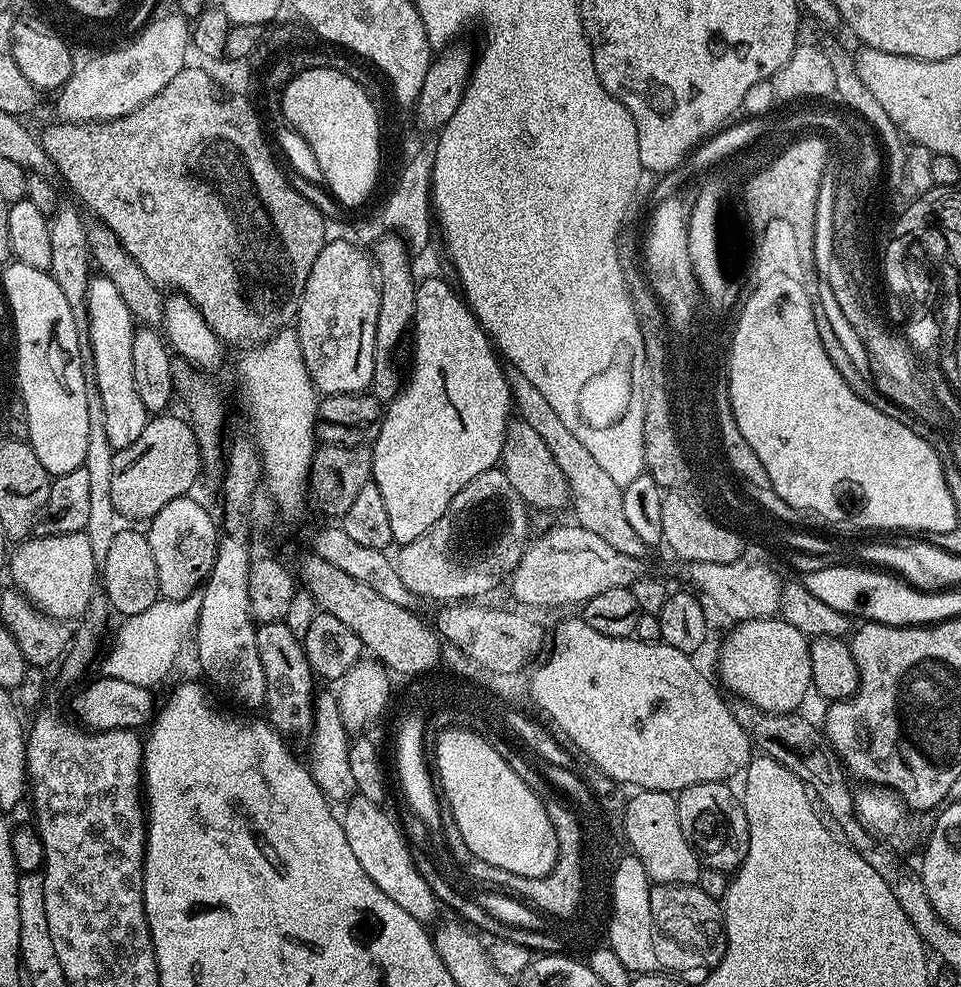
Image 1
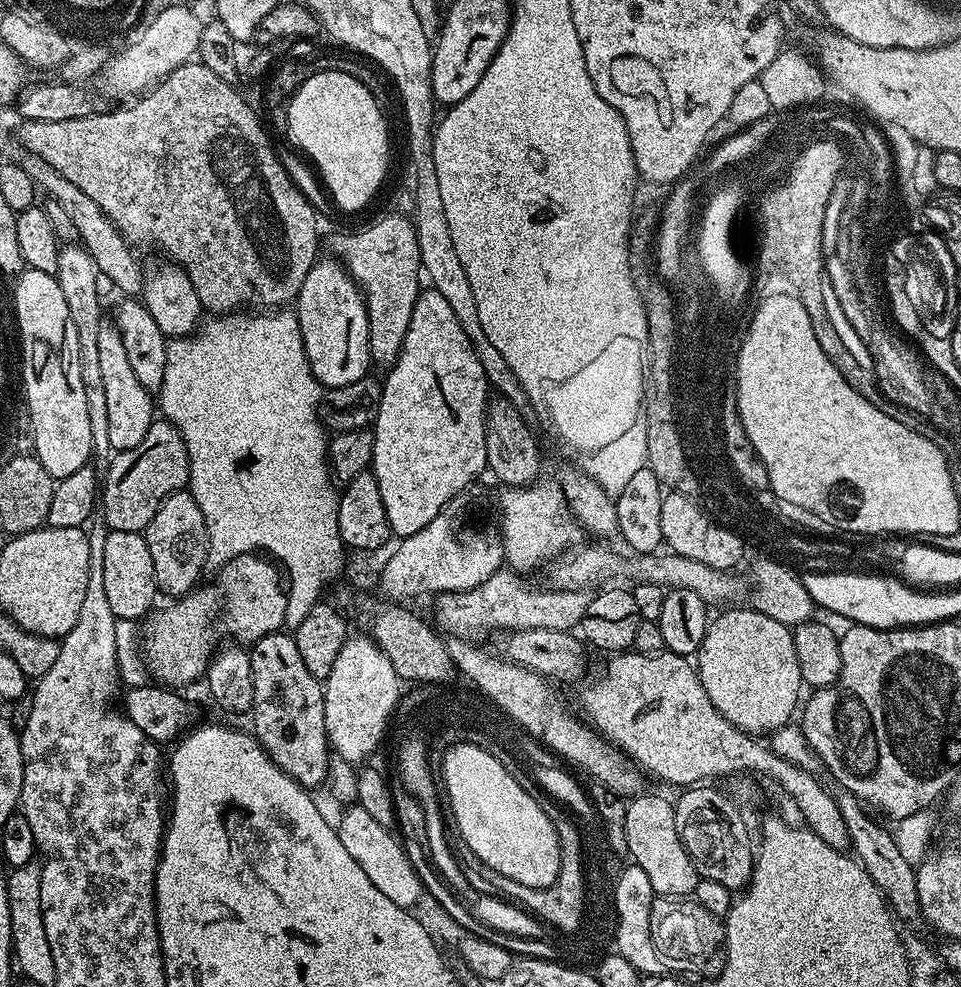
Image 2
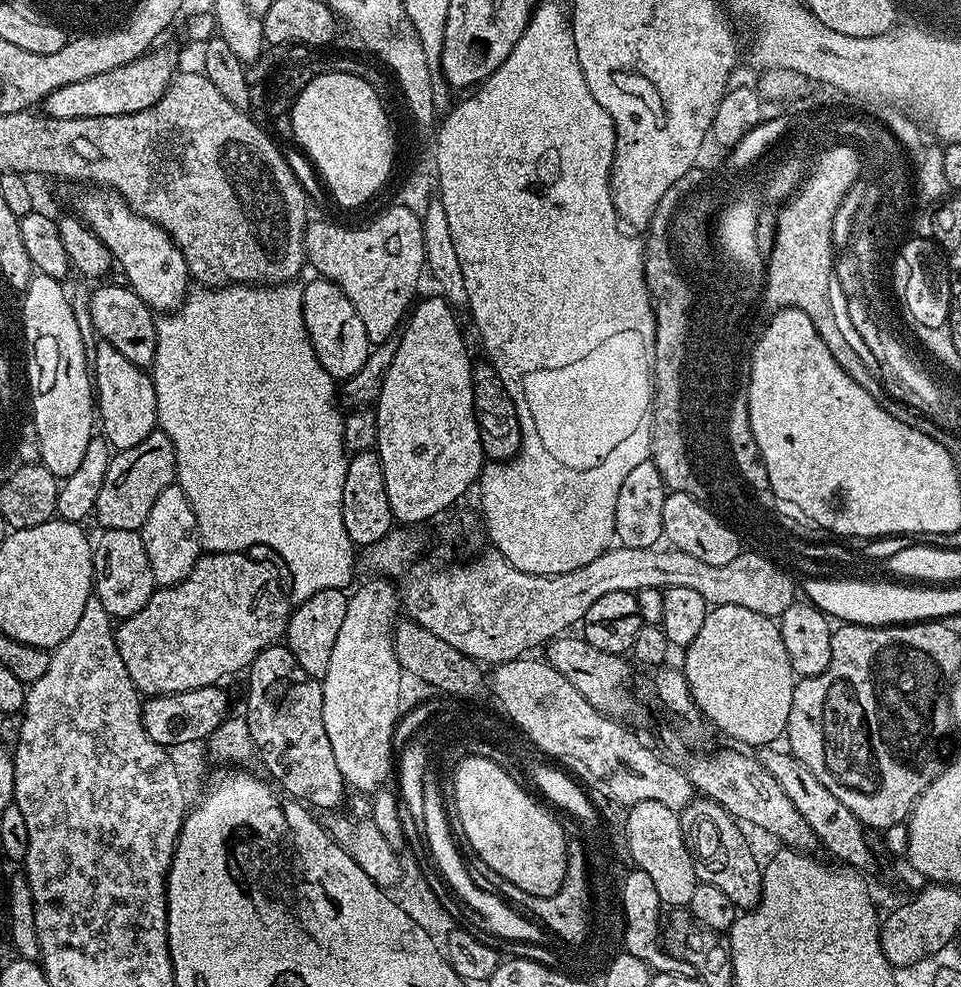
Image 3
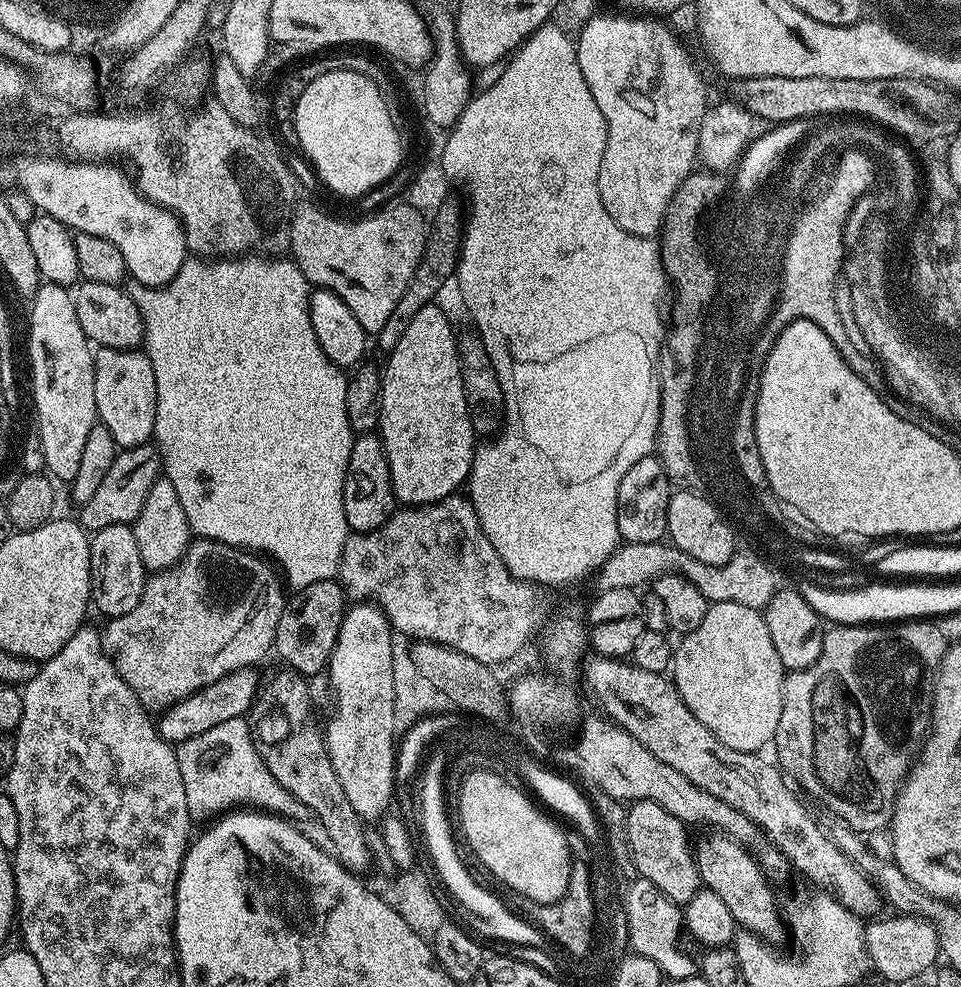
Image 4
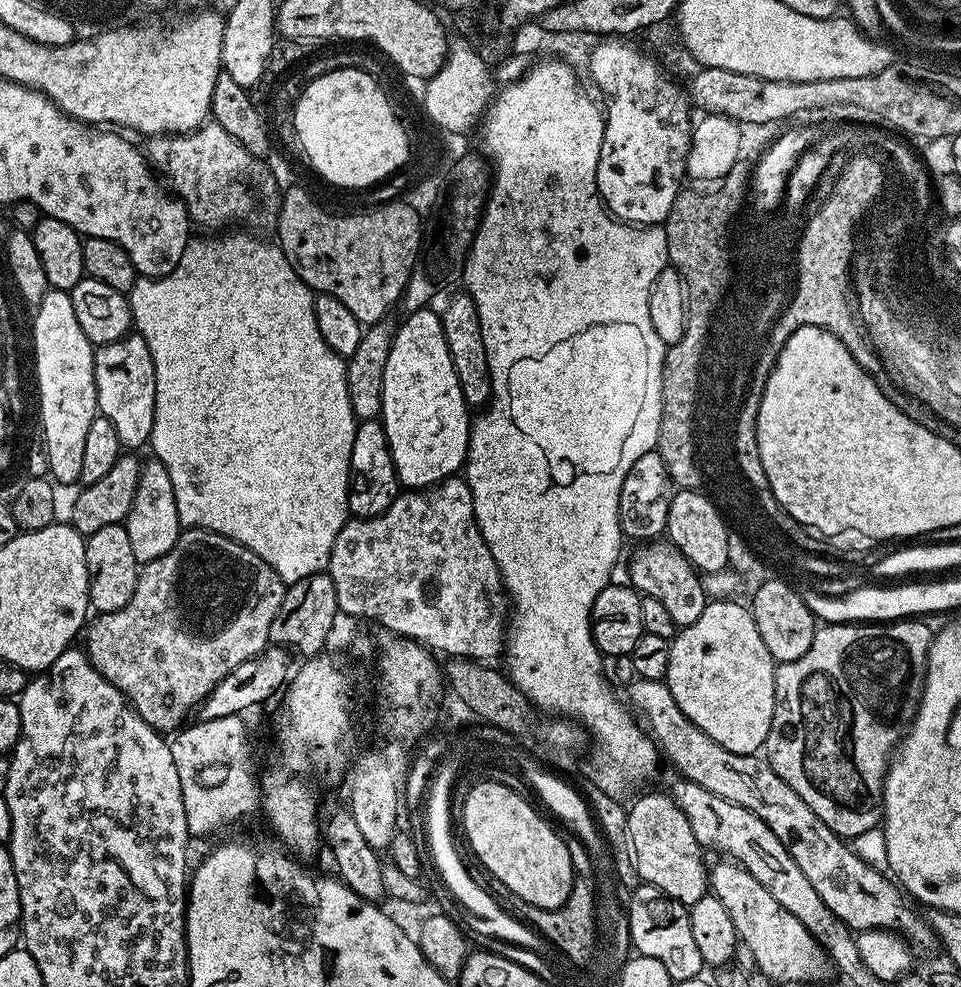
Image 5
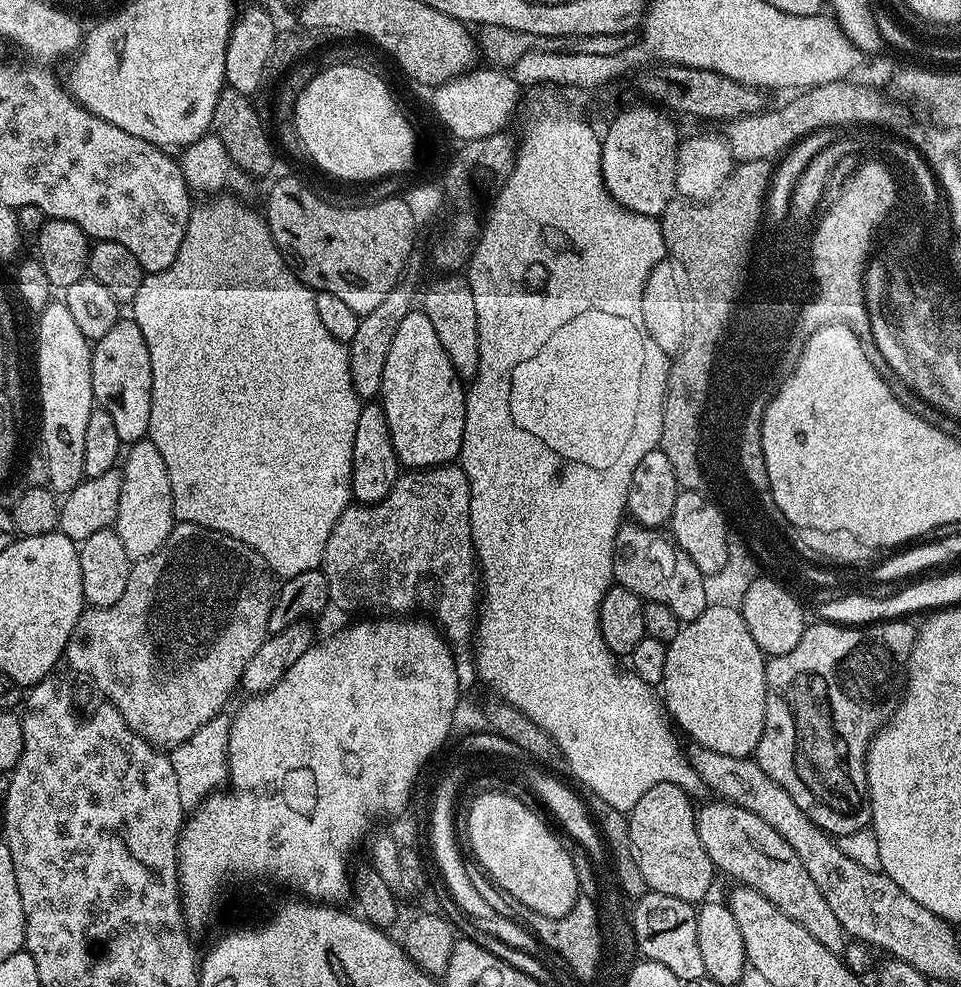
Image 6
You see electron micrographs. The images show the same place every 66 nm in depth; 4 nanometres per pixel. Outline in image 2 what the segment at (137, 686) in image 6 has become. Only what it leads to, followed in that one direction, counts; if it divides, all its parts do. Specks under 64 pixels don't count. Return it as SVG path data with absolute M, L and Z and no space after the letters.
M241 554L219 565L216 580L201 583L175 602L168 602L165 608L157 607L143 621L144 664L151 679L164 686L192 684L207 673L214 655L212 644L219 645L220 636L237 636L241 645L251 646L266 634L281 631L285 627L288 592L275 567L263 555Z

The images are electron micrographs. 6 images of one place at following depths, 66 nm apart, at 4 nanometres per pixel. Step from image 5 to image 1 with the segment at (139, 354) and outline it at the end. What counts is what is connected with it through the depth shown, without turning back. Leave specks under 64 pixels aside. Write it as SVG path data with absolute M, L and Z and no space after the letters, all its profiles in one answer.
M103 274L93 275L88 284L88 316L94 373L106 413L106 435L113 449L125 448L141 436L150 419L134 382L134 334L138 324L117 287Z

